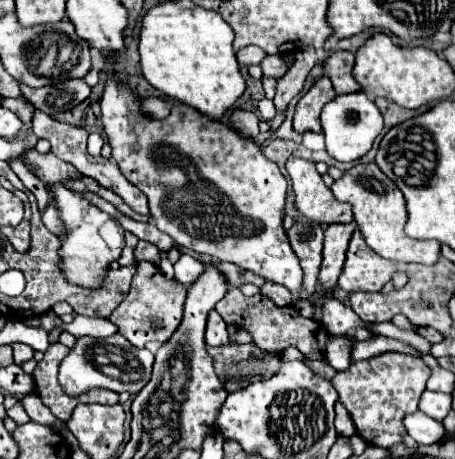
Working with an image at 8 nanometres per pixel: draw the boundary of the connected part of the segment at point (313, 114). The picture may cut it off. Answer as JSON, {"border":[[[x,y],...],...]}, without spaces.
{"border":[[[322,76],[314,82],[314,86],[298,100],[296,104],[296,112],[294,112],[294,130],[296,132],[306,132],[306,130],[314,130],[320,132],[320,112],[322,106],[326,102],[330,102],[334,98],[334,90],[332,90],[332,82]]]}

